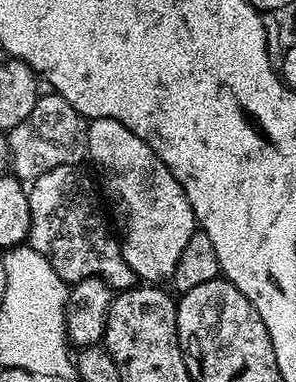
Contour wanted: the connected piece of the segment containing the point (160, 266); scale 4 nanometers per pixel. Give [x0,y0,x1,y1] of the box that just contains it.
[88,119,198,285]

